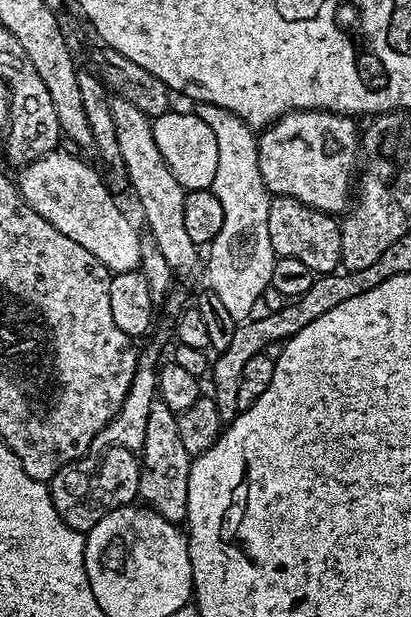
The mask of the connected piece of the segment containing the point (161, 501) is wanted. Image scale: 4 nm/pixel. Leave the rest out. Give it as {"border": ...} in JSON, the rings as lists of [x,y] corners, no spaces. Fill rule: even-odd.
{"border":[[[158,398],[150,406],[150,416],[146,418],[146,440],[140,459],[139,499],[171,524],[180,526],[188,518],[186,494],[190,494],[190,466],[193,457],[182,447],[176,418],[177,413],[172,412],[170,406]]]}

